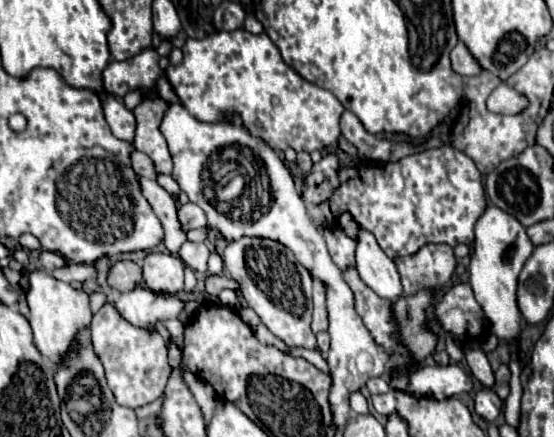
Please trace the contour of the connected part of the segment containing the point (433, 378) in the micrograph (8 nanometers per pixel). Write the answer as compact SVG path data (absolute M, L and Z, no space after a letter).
M424 366L410 374L410 386L406 392L414 396L432 396L448 398L474 388L472 376L466 374L460 366Z

